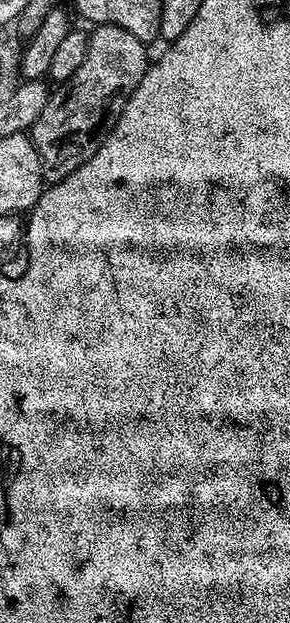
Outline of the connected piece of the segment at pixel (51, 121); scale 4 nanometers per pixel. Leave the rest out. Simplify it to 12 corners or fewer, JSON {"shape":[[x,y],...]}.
{"shape":[[100,23],[29,132],[47,181],[85,165],[149,66]]}

